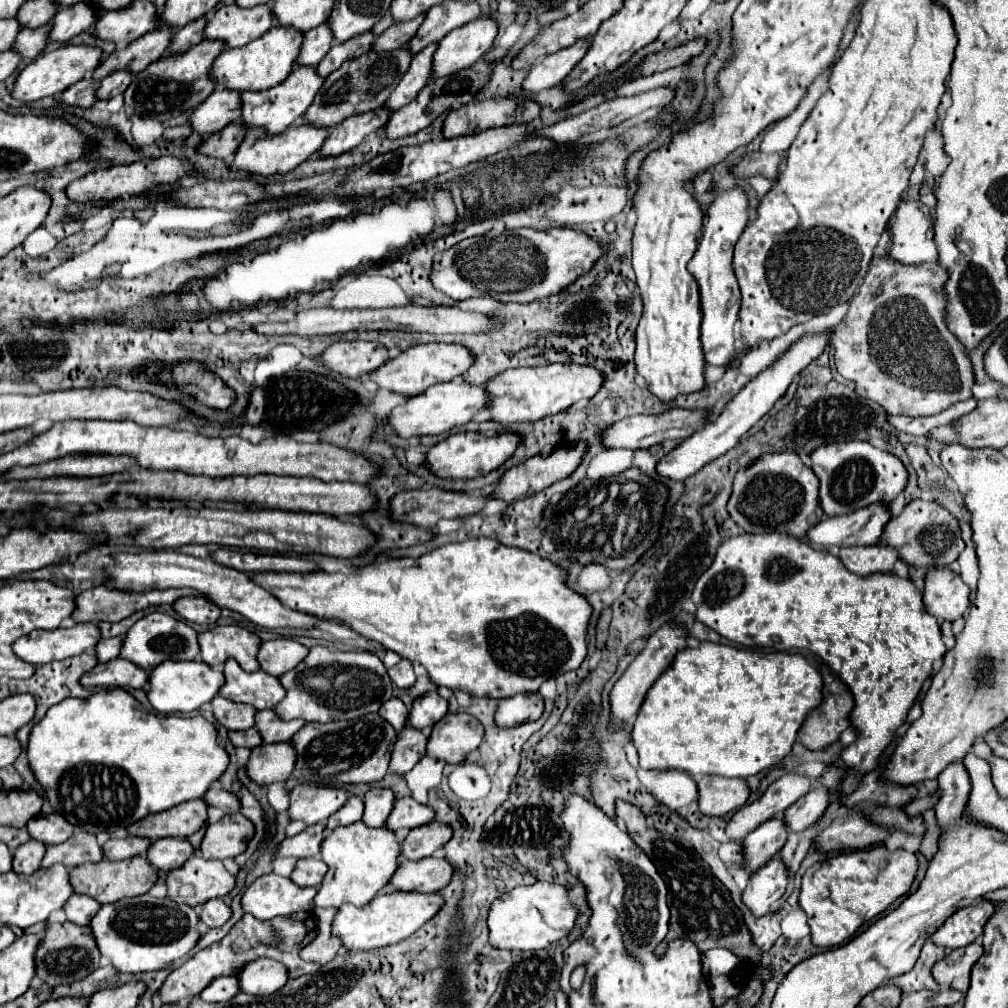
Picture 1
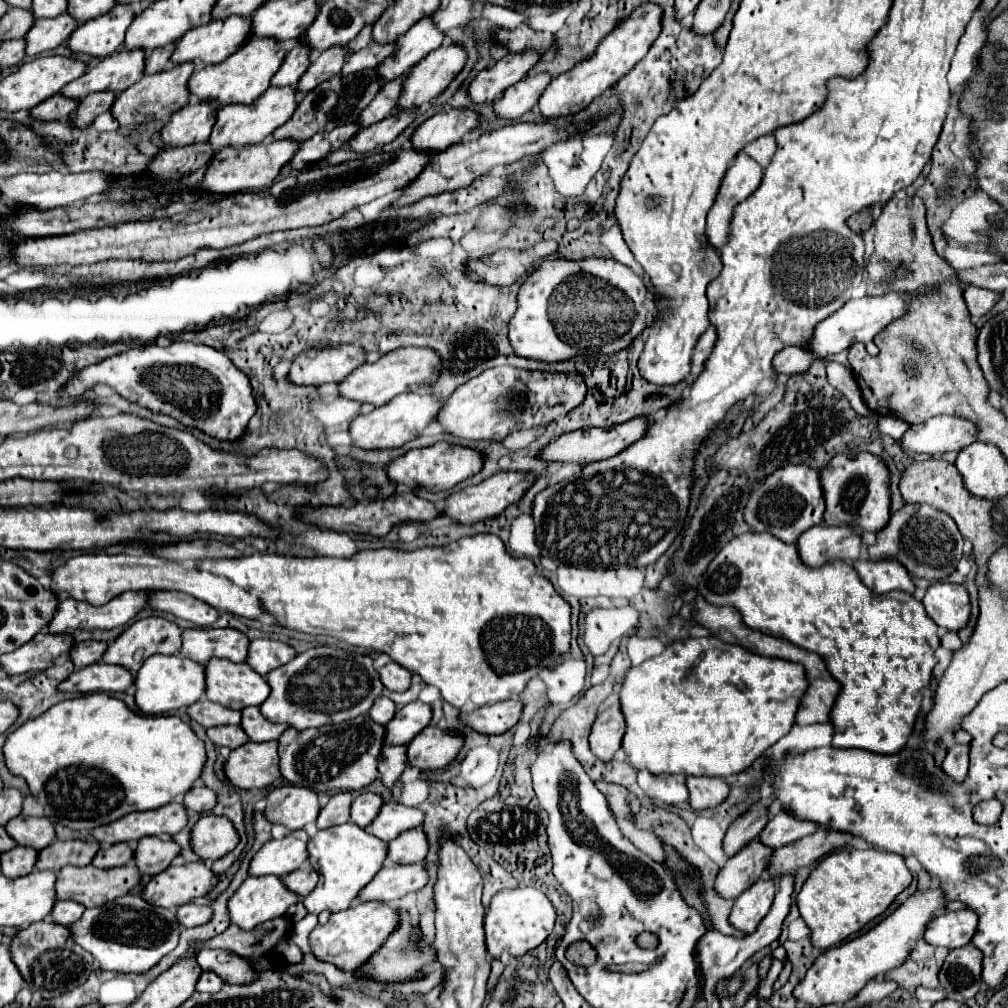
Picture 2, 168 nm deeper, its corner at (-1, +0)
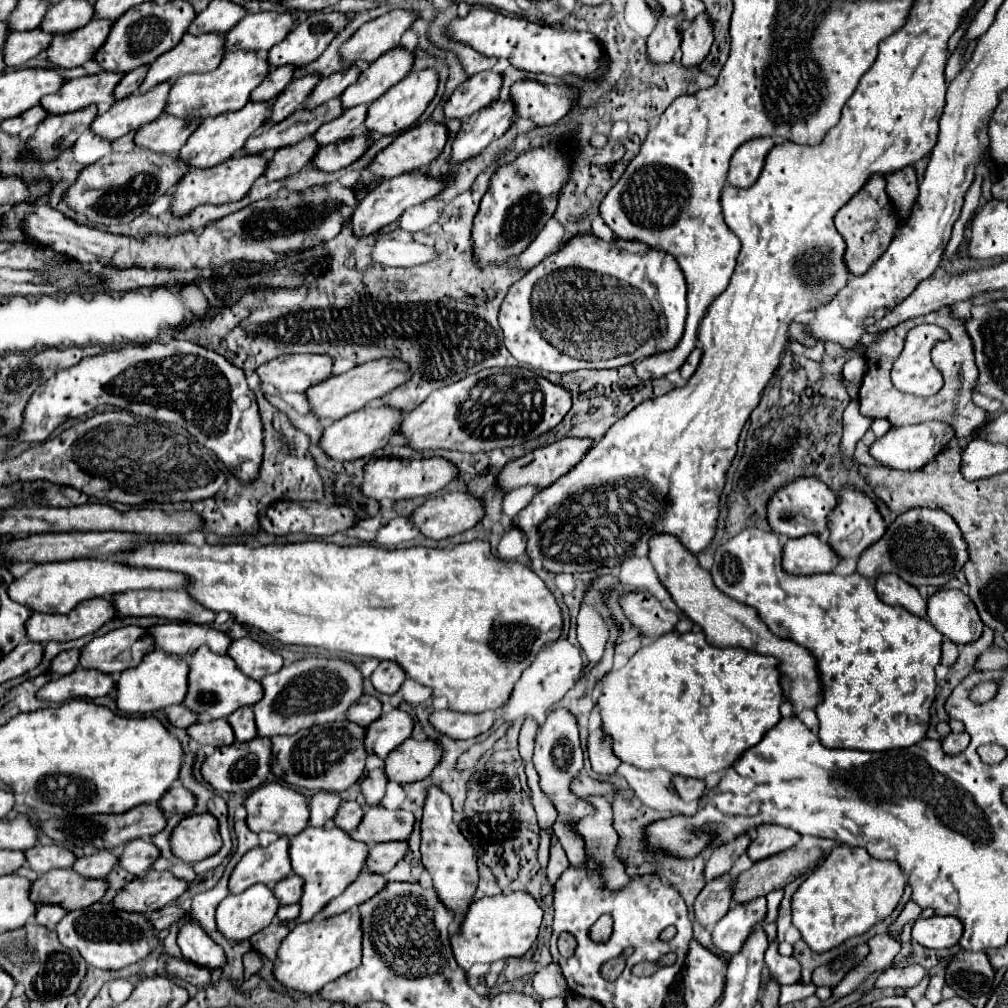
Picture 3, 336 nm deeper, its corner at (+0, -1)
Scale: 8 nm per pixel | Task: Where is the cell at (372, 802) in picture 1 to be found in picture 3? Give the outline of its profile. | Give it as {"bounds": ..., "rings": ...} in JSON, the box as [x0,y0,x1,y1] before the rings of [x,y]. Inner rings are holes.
{"bounds":[333,800,365,834],"rings":[[[351,800],[351,802],[343,802],[341,804],[341,808],[339,808],[339,812],[337,812],[337,816],[335,816],[333,822],[335,822],[335,826],[339,826],[345,832],[351,834],[359,826],[359,822],[363,820],[363,816],[365,816],[363,806],[357,800]]]}

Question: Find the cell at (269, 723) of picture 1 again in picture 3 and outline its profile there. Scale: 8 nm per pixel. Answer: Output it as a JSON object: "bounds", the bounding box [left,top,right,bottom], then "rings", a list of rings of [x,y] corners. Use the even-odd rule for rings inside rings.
{"bounds":[229,706,257,742],"rings":[[[243,706],[239,710],[235,710],[229,718],[231,728],[235,732],[235,738],[239,742],[247,742],[257,738],[257,726],[255,726],[255,718],[253,718],[253,710],[249,706]]]}

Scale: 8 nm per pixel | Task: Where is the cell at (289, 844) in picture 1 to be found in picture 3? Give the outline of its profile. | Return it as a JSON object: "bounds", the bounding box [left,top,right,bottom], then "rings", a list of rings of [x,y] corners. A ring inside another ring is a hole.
{"bounds":[229,838,291,894],"rings":[[[279,838],[269,846],[257,846],[249,850],[235,866],[229,878],[231,894],[239,894],[251,884],[267,884],[273,888],[277,882],[291,874],[289,860],[289,838]]]}

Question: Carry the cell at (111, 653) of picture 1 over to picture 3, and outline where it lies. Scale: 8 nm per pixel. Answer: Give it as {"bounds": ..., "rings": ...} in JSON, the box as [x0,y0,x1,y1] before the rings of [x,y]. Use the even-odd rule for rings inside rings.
{"bounds":[51,648,81,676],"rings":[[[77,648],[61,652],[61,654],[53,660],[51,672],[53,672],[53,674],[59,674],[59,676],[73,672],[73,670],[79,666],[79,656],[81,656],[81,650],[77,650]]]}

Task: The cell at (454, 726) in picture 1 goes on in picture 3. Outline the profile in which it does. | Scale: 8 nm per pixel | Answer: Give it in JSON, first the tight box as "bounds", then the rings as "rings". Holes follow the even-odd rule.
{"bounds":[385,740,443,784],"rings":[[[405,740],[391,756],[385,760],[385,774],[391,782],[399,784],[409,784],[423,780],[431,774],[431,770],[441,762],[443,758],[443,746],[433,740]]]}

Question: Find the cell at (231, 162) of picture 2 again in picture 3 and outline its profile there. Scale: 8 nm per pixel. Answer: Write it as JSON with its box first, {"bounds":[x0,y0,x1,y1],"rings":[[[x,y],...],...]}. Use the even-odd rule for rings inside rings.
{"bounds":[171,154,269,216],"rings":[[[239,154],[239,156],[233,156],[231,160],[225,160],[223,164],[217,164],[215,168],[191,168],[177,184],[175,198],[171,202],[173,214],[177,216],[187,214],[199,204],[225,204],[225,202],[241,200],[243,196],[249,194],[255,180],[263,176],[263,172],[267,170],[267,162],[269,160],[263,154],[253,154],[253,156]]]}

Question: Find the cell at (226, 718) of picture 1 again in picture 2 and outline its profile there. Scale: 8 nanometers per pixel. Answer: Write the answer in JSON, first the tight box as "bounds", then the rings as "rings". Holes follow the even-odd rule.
{"bounds":[186,699,240,727],"rings":[[[202,699],[186,709],[192,721],[200,723],[202,727],[216,727],[216,725],[238,725],[240,723],[240,711],[232,711],[226,707],[220,707],[218,703],[212,703],[208,699]]]}

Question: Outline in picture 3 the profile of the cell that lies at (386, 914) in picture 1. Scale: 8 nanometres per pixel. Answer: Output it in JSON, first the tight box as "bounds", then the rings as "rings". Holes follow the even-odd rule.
{"bounds":[275,910,363,992],"rings":[[[357,910],[335,916],[315,916],[315,920],[295,926],[281,942],[275,960],[275,978],[293,990],[319,992],[327,982],[337,980],[361,964],[361,948],[363,930]]]}

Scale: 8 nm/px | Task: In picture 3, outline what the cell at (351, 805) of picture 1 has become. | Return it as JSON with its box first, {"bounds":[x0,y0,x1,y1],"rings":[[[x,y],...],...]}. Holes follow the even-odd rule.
{"bounds":[309,792,341,826],"rings":[[[317,792],[309,802],[309,808],[311,808],[309,824],[311,826],[325,826],[327,822],[333,822],[339,806],[341,806],[341,796],[339,794]]]}

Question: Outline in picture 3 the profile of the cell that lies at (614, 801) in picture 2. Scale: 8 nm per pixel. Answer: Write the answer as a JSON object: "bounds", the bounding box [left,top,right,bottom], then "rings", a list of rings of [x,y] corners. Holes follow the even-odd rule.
{"bounds":[571,772,615,796],"rings":[[[583,772],[583,776],[577,776],[571,784],[571,790],[577,794],[577,796],[609,796],[609,794],[615,794],[615,786],[609,784],[609,782],[599,782],[591,776],[587,776]]]}

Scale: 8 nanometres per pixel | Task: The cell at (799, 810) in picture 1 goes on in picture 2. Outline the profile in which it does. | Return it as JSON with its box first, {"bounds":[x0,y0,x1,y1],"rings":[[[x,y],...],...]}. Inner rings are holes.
{"bounds":[758,811,818,849],"rings":[[[780,811],[774,819],[770,819],[766,823],[766,827],[762,829],[758,839],[760,839],[760,843],[768,845],[770,849],[778,849],[782,845],[798,841],[800,837],[812,835],[816,829],[818,829],[816,825],[812,825],[808,821],[798,821],[798,819],[790,817],[788,813]]]}

